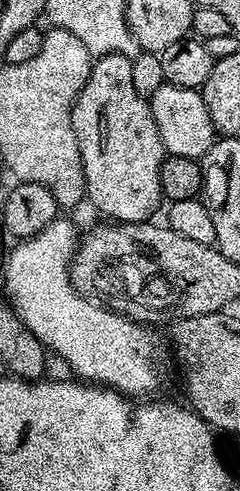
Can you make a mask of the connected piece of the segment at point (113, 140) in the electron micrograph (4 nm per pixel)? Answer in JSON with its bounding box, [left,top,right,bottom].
[72,54,166,223]

